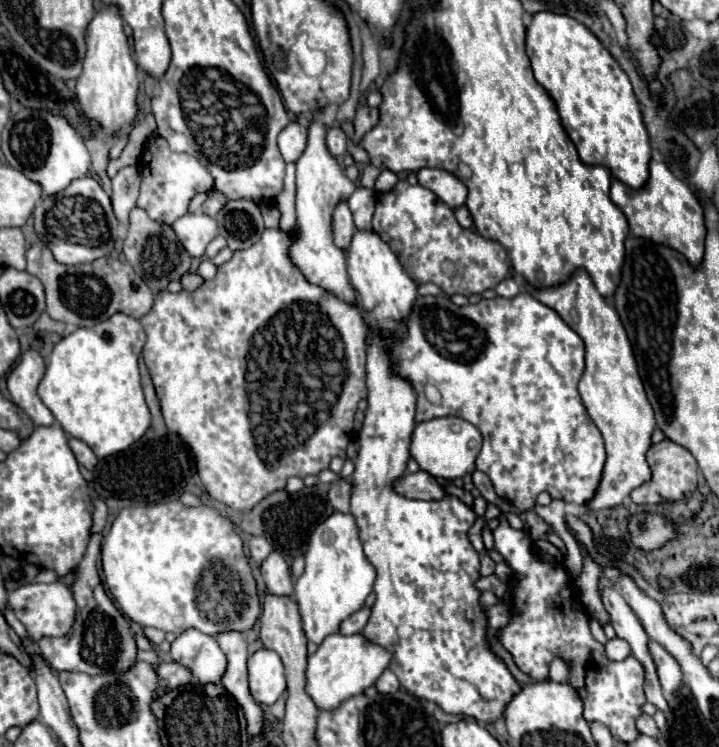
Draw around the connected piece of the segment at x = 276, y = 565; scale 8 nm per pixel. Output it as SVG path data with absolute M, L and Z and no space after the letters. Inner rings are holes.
M273 552L263 564L261 564L261 574L267 584L267 590L275 596L291 596L293 594L293 580L287 562L283 560L281 554Z

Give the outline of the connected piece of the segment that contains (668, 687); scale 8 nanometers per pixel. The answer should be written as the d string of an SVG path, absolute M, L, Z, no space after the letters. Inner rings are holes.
M649 642L649 654L653 656L655 668L657 668L657 676L661 680L661 686L667 694L675 692L675 688L679 688L679 684L683 682L683 674L681 668L677 664L677 660L657 642Z

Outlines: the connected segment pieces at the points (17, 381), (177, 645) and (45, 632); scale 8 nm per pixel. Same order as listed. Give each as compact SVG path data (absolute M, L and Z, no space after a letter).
M29 348L21 354L17 364L7 374L7 390L11 400L23 408L37 426L51 426L55 422L51 410L37 396L37 384L43 378L45 360L43 356Z
M195 628L177 636L171 644L171 658L189 668L193 682L199 684L219 684L227 670L227 658L217 640Z
M59 580L51 584L25 584L13 590L9 594L9 606L33 640L41 640L43 636L65 636L75 622L75 598L71 596L71 590Z

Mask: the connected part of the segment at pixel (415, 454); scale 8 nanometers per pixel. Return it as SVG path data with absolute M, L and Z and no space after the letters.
M433 418L415 426L411 440L411 458L419 464L421 470L429 472L435 478L451 480L475 472L475 458L481 450L481 432L469 422L463 422L461 430L453 432L453 424L459 424L457 418Z

